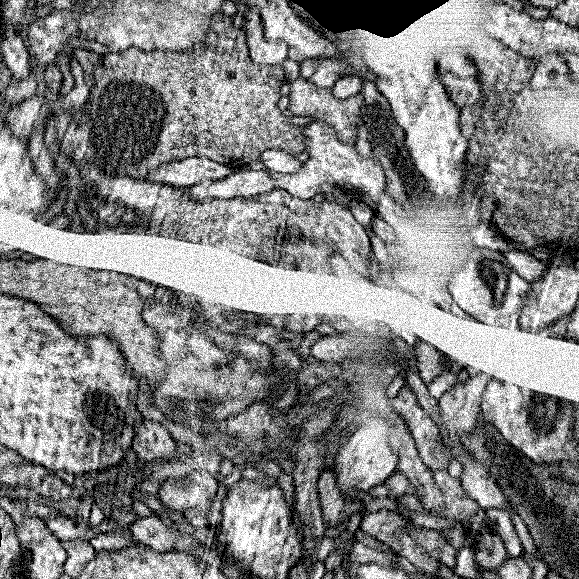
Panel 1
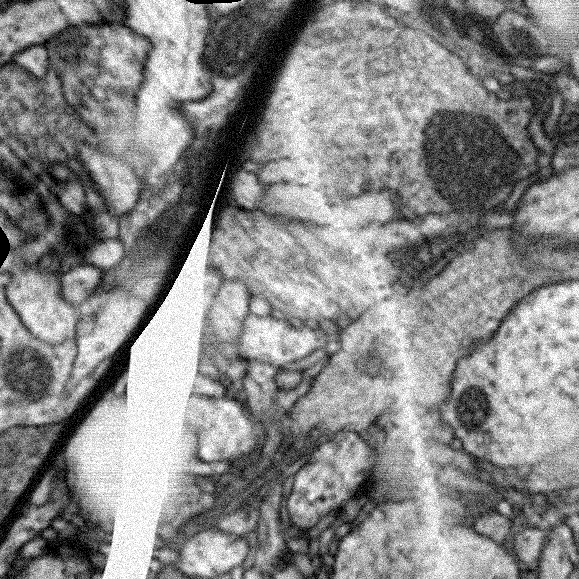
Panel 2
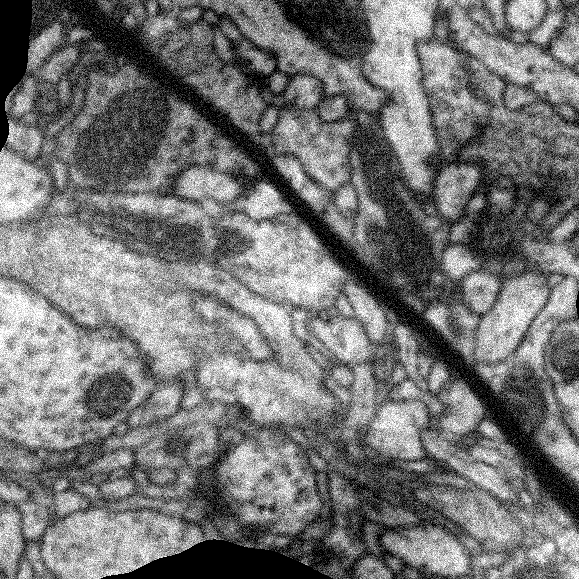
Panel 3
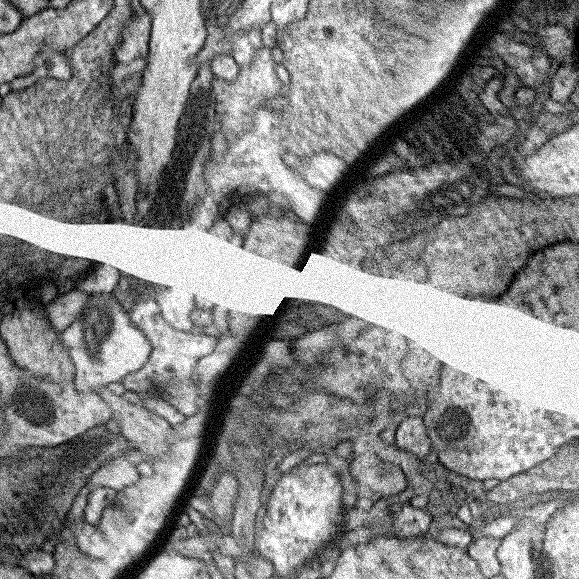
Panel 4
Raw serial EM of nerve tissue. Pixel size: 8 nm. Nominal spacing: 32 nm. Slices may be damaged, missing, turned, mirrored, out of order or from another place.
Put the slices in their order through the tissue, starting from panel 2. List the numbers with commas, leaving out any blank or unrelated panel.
2, 3, 4, 1

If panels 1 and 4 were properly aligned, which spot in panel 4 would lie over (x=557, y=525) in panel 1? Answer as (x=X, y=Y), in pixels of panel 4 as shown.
(x=44, y=493)

